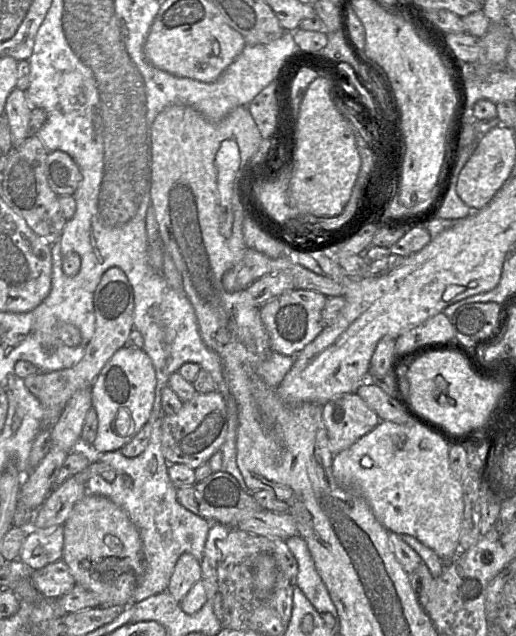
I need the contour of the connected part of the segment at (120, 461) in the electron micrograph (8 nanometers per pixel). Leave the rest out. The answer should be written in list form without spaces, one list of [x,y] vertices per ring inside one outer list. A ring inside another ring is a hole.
[[[156,420],[152,428],[151,442],[137,457],[129,458],[122,454],[121,450],[114,450],[93,455],[93,460],[99,460],[111,466],[115,472],[115,478],[107,481],[101,474],[92,475],[86,483],[88,493],[109,498],[116,505],[126,511],[132,523],[137,527],[144,559],[145,573],[139,580],[133,602],[138,602],[167,590],[179,557],[184,553],[192,554],[200,562],[203,558],[204,547],[212,522],[198,516],[184,508],[177,499],[177,488],[168,475],[169,463],[162,453],[162,420]],[[172,532],[172,540],[166,542],[166,533]]]

